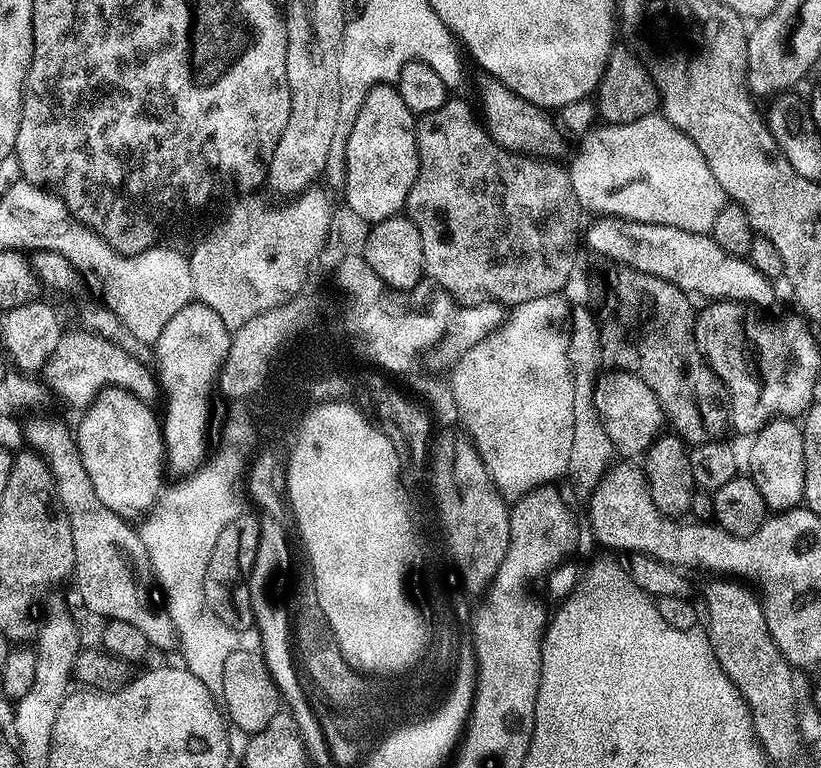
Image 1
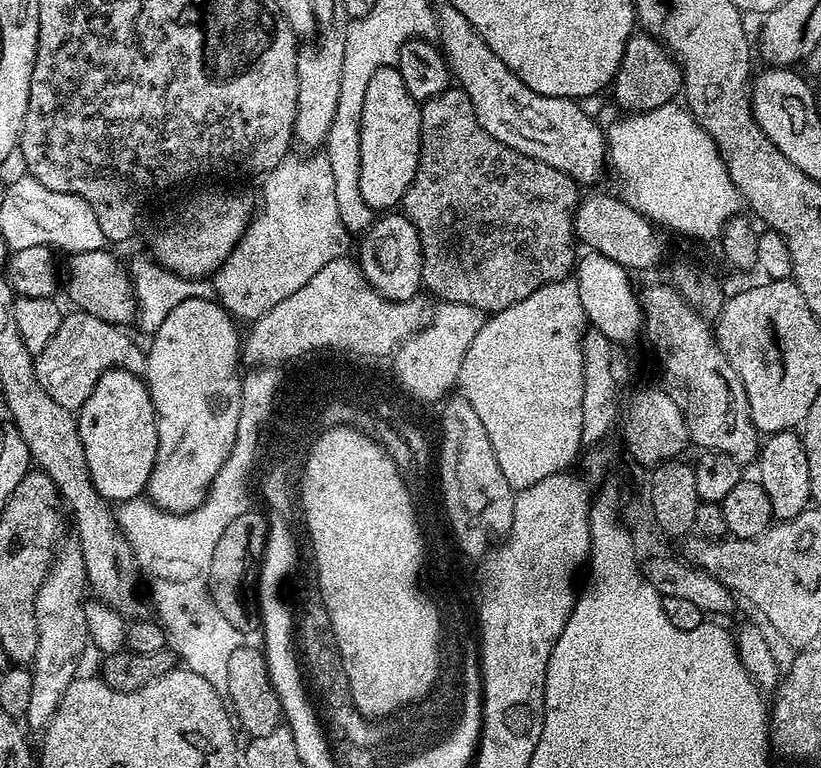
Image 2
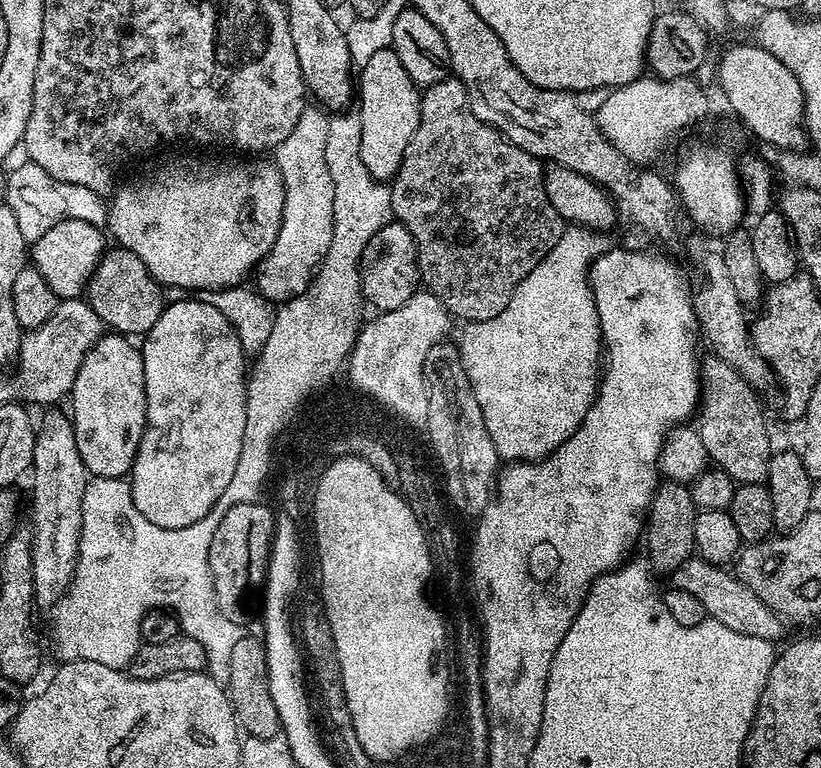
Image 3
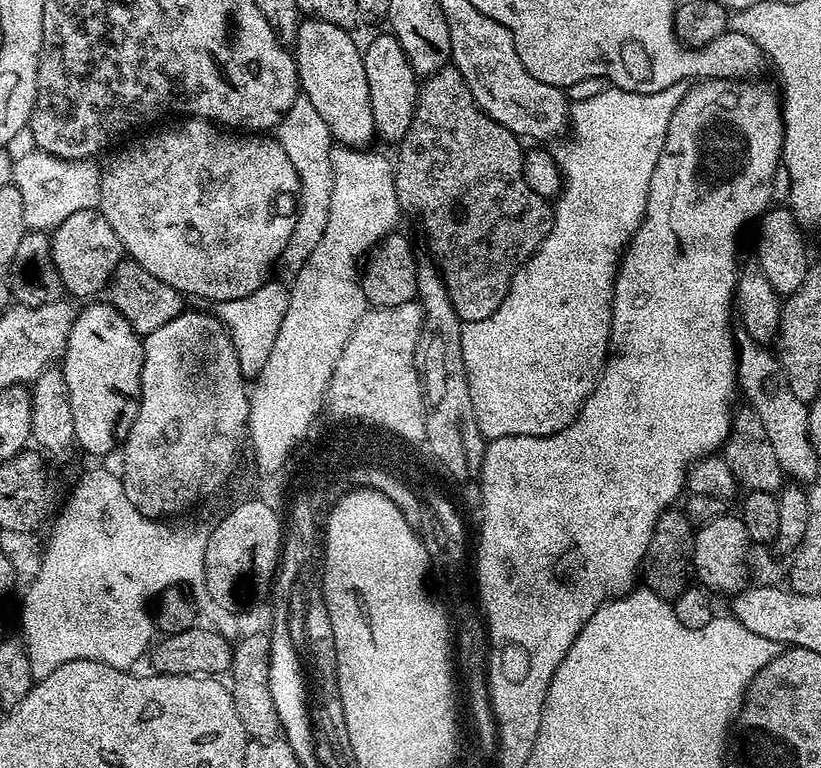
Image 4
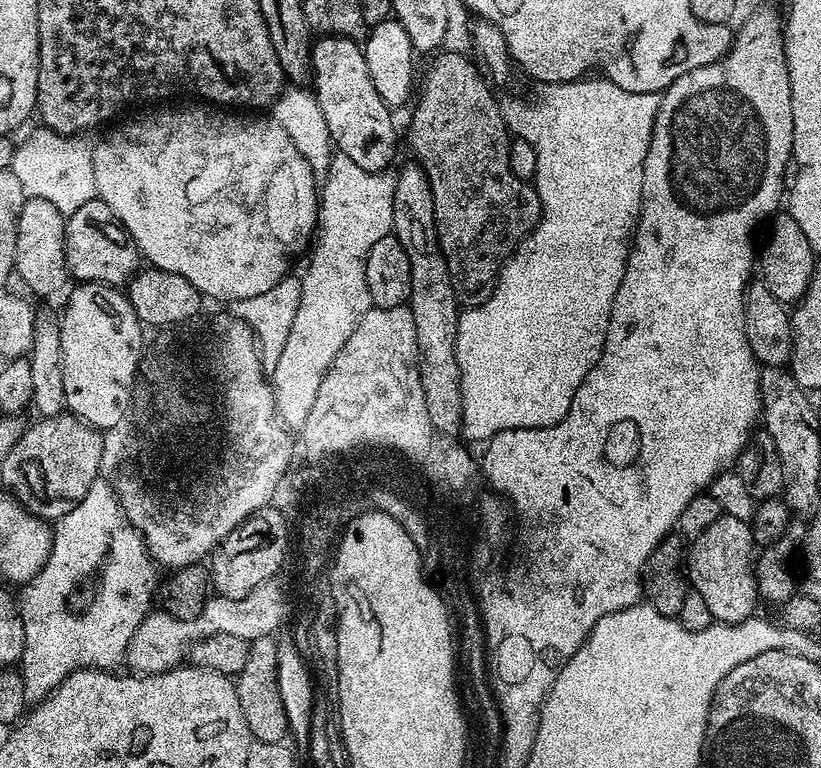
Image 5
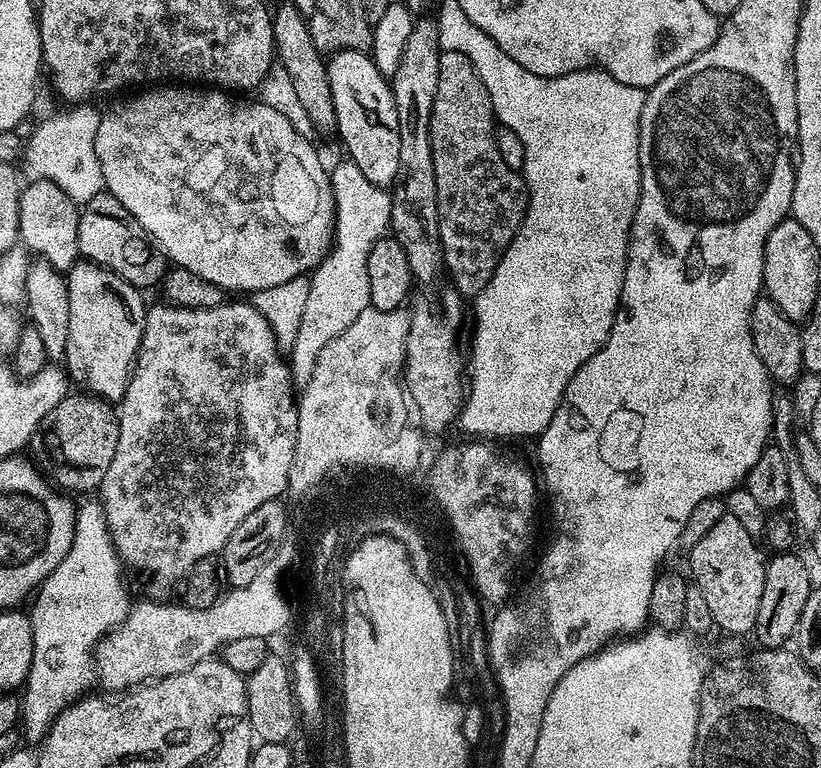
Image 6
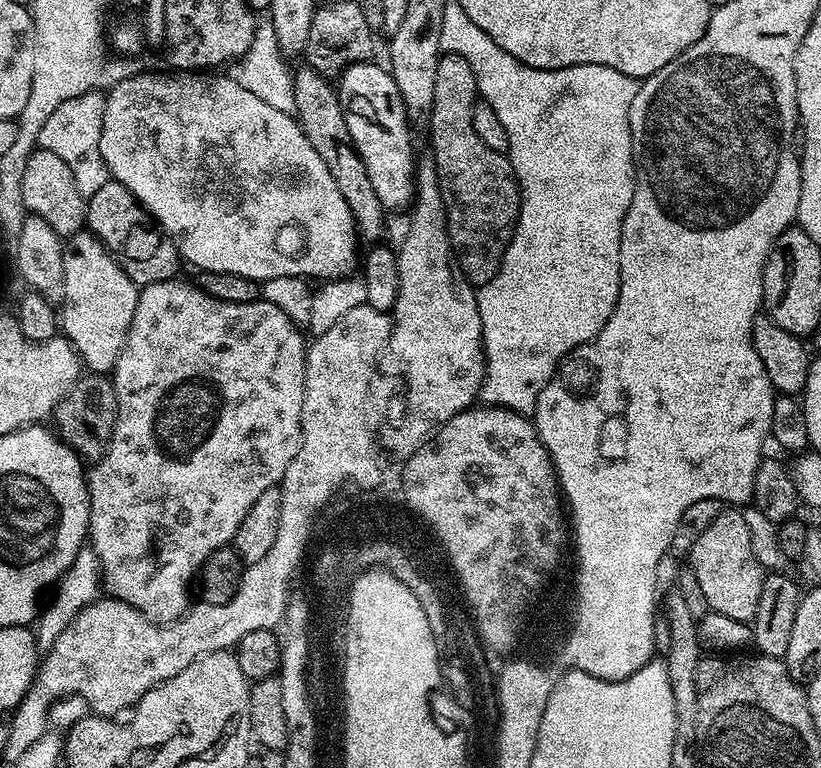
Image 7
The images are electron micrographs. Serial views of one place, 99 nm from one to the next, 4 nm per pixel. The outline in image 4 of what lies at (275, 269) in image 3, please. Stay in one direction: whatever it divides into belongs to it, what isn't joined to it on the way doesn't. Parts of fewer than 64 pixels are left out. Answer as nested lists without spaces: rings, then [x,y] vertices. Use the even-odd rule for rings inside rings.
[[[303,94],[297,95],[296,100],[290,106],[290,110],[284,112],[278,127],[274,132],[275,139],[280,141],[282,150],[294,162],[294,170],[298,170],[298,182],[300,183],[300,199],[296,214],[296,225],[292,231],[292,237],[284,247],[283,263],[288,263],[292,270],[299,269],[300,265],[318,246],[322,234],[326,230],[326,218],[330,218],[330,194],[332,193],[332,149],[334,141],[330,134],[330,126],[322,122],[322,114],[314,110],[310,98]]]

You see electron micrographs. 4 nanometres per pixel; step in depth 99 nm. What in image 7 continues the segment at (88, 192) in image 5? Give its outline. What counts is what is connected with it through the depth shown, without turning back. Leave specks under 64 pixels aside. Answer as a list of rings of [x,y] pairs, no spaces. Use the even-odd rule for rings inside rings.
[[[87,92],[78,98],[70,98],[46,118],[46,126],[36,139],[39,147],[50,150],[50,154],[58,154],[66,166],[70,166],[70,174],[74,174],[74,186],[78,186],[80,195],[87,198],[97,192],[108,179],[108,167],[100,153],[102,138],[102,118],[104,117],[105,93]]]

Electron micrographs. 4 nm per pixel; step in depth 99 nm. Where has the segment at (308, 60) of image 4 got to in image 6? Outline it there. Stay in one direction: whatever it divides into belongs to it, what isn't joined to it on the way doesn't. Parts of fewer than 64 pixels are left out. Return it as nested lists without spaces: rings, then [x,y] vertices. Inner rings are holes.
[[[346,50],[345,52],[337,52],[327,61],[328,78],[330,80],[330,94],[334,98],[334,114],[336,115],[336,132],[340,140],[344,143],[347,159],[354,162],[354,166],[358,166],[358,170],[362,170],[362,174],[366,174],[366,178],[370,178],[370,182],[374,182],[379,188],[388,188],[396,183],[396,175],[398,174],[398,110],[394,106],[394,94],[392,93],[392,85],[378,70],[378,66],[372,61],[368,52],[355,52],[354,50]]]

